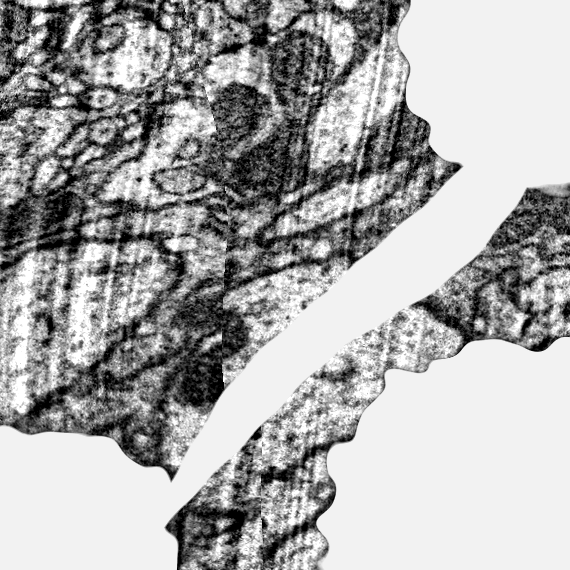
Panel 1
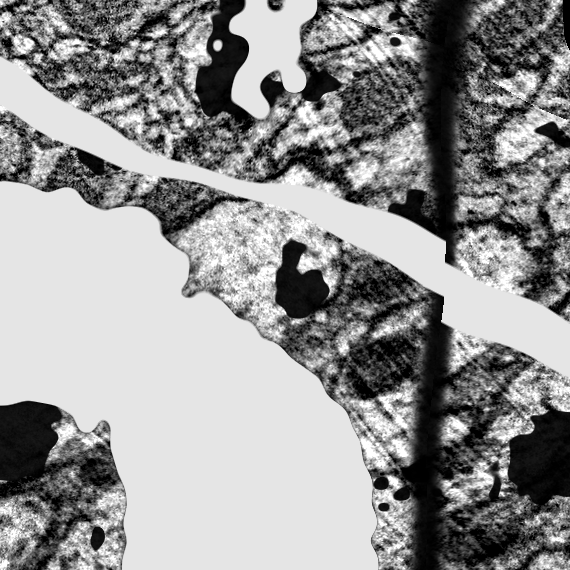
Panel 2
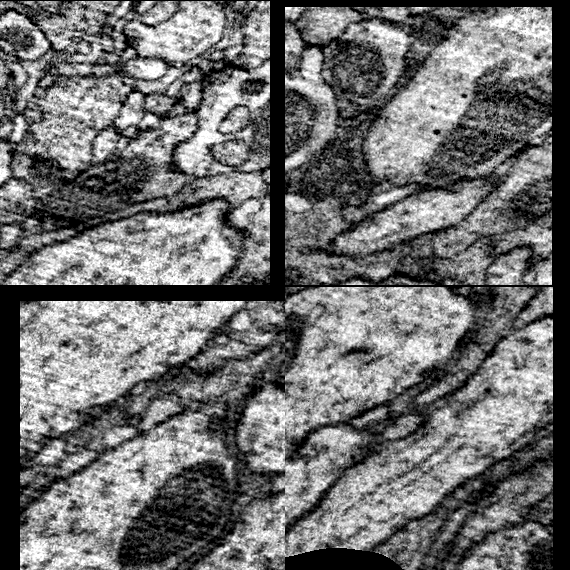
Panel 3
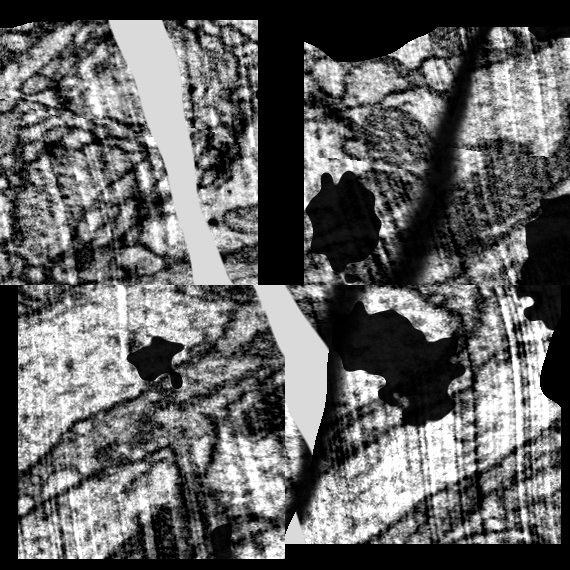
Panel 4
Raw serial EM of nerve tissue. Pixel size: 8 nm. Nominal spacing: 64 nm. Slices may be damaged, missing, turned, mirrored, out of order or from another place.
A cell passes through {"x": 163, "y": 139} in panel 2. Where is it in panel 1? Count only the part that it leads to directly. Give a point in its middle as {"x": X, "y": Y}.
{"x": 48, "y": 169}

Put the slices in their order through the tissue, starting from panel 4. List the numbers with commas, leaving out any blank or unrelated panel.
4, 1, 3, 2

